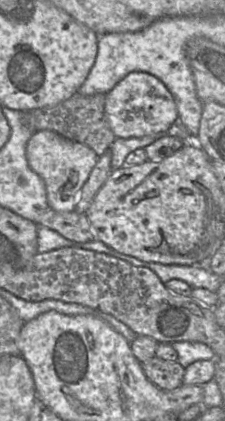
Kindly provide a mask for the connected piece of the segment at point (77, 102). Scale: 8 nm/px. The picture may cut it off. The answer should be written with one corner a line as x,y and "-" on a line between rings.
76,93
55,106
26,111
25,122
34,130
49,130
90,147
98,156
109,150
116,140
105,116
105,94
82,95

